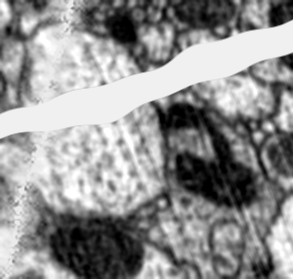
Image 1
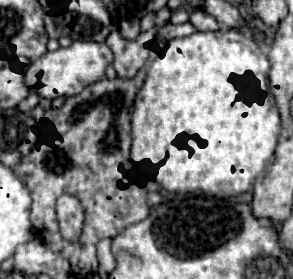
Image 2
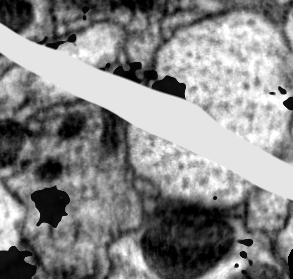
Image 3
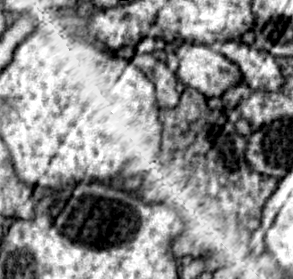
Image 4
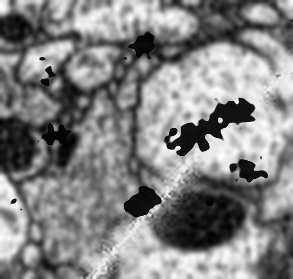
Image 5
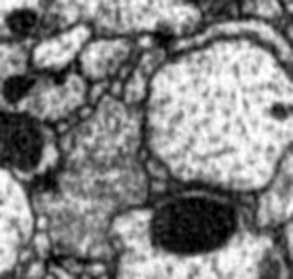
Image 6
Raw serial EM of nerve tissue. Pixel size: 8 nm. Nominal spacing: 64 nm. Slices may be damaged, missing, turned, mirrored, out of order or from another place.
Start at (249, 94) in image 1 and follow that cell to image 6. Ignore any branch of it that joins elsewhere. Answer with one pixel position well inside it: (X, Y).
(101, 59)

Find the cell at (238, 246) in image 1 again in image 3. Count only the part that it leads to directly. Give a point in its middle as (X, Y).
(64, 230)

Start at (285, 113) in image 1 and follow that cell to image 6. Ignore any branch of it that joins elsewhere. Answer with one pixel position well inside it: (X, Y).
(54, 55)

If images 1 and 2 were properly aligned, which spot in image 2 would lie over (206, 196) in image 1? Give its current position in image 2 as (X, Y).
(89, 167)

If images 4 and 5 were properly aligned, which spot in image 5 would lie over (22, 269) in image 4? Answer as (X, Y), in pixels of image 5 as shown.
(270, 270)

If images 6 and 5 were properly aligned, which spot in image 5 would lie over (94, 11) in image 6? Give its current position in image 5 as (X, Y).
(89, 17)

